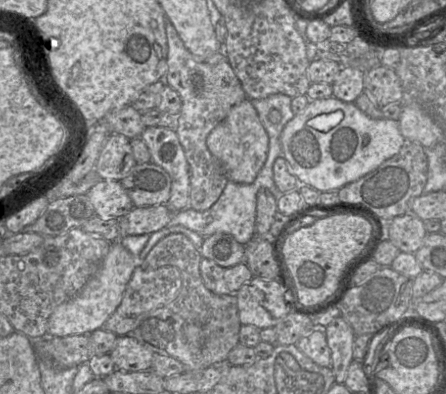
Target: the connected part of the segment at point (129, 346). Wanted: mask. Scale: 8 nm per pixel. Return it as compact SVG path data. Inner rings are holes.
M130 335L118 336L109 353L116 369L127 372L150 369L154 352L141 345Z

